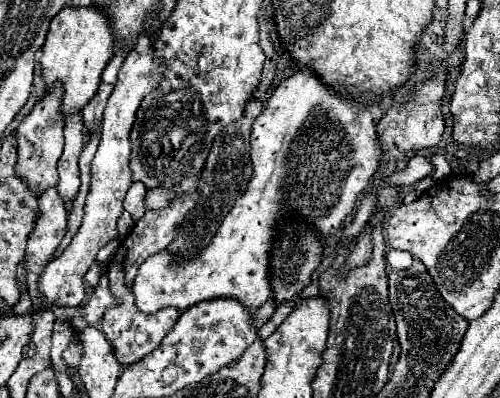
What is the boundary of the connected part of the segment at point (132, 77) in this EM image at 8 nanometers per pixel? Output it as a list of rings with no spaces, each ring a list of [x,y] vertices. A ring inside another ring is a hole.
[[[141,39],[141,43],[137,43],[137,51],[131,51],[127,55],[127,59],[119,71],[115,91],[111,93],[109,103],[103,113],[101,141],[99,141],[99,149],[95,153],[93,167],[91,167],[91,191],[87,195],[81,227],[79,227],[77,235],[73,237],[73,241],[67,245],[67,249],[47,265],[47,269],[43,271],[43,275],[39,279],[39,289],[43,293],[45,303],[49,303],[49,305],[63,305],[63,307],[81,305],[85,301],[83,277],[89,271],[89,267],[95,263],[97,251],[103,245],[107,245],[115,239],[121,239],[117,233],[117,221],[123,213],[125,193],[131,187],[129,133],[131,133],[133,119],[135,119],[141,99],[157,89],[159,77],[161,77],[161,63],[157,63],[157,59],[153,55],[153,47],[149,47],[149,43],[145,43],[145,39]]]

